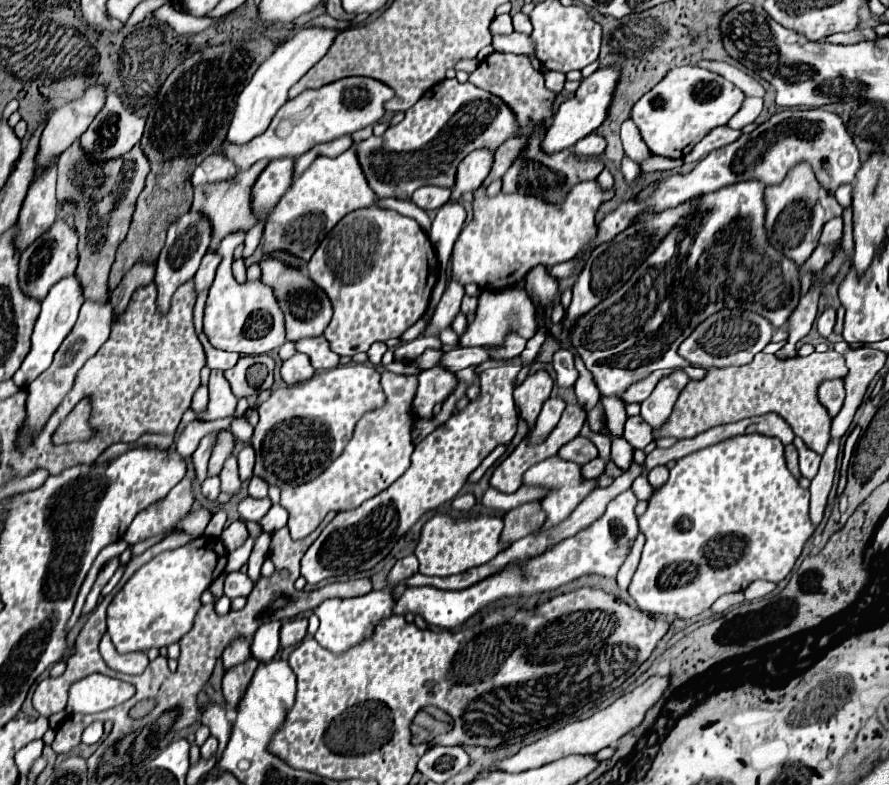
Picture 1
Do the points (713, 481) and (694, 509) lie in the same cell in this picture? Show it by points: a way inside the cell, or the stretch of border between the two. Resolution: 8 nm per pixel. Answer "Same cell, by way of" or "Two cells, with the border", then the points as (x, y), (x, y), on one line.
Same cell, by way of (713, 502)

